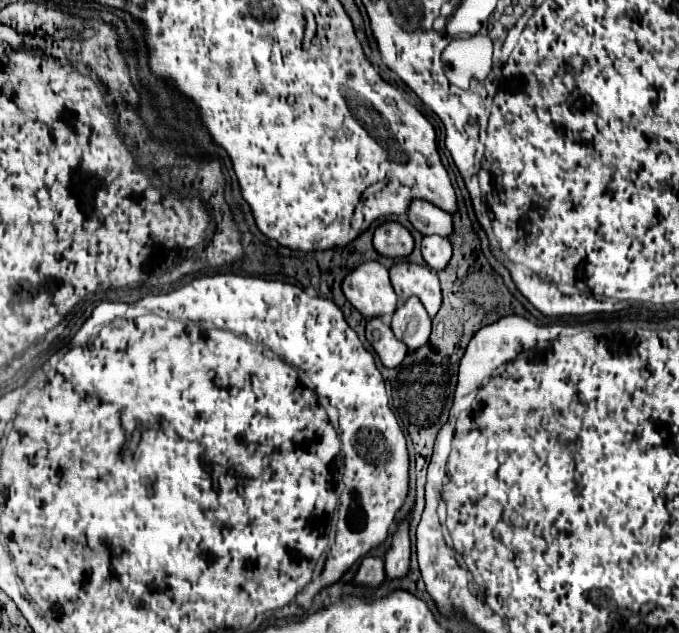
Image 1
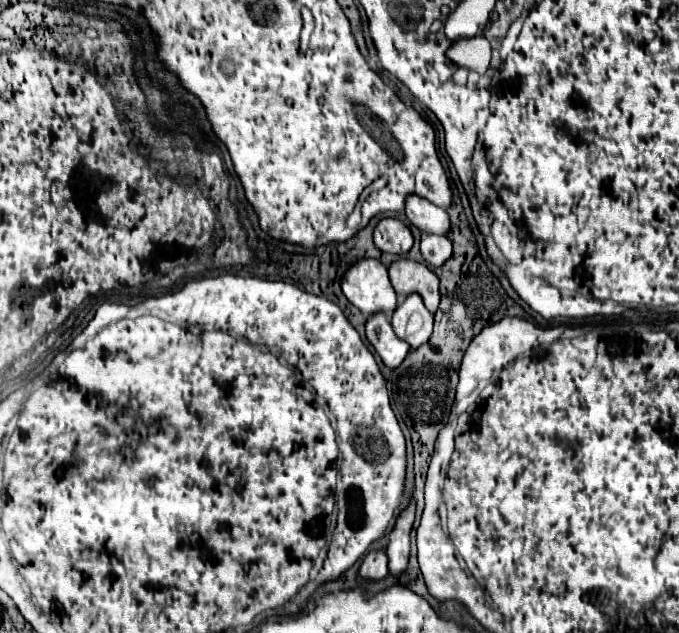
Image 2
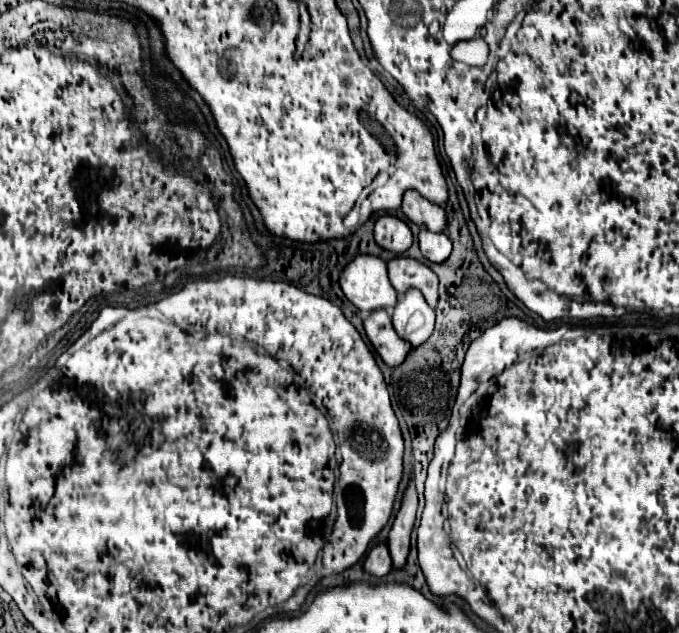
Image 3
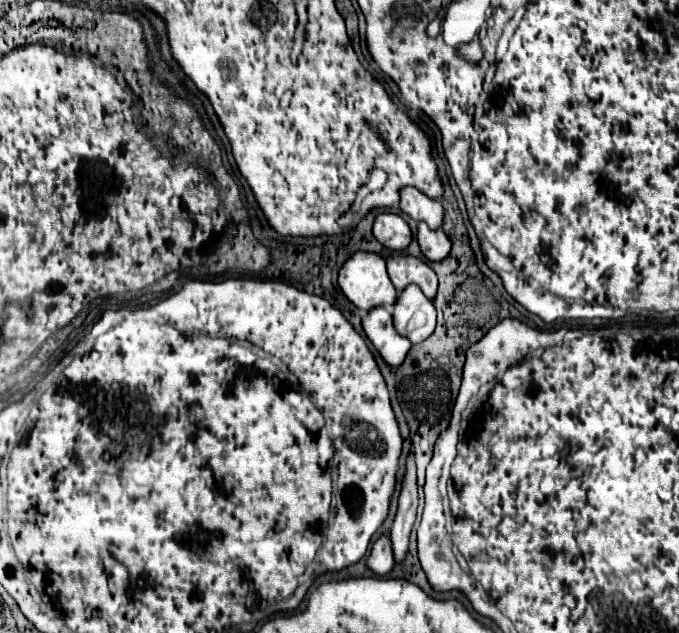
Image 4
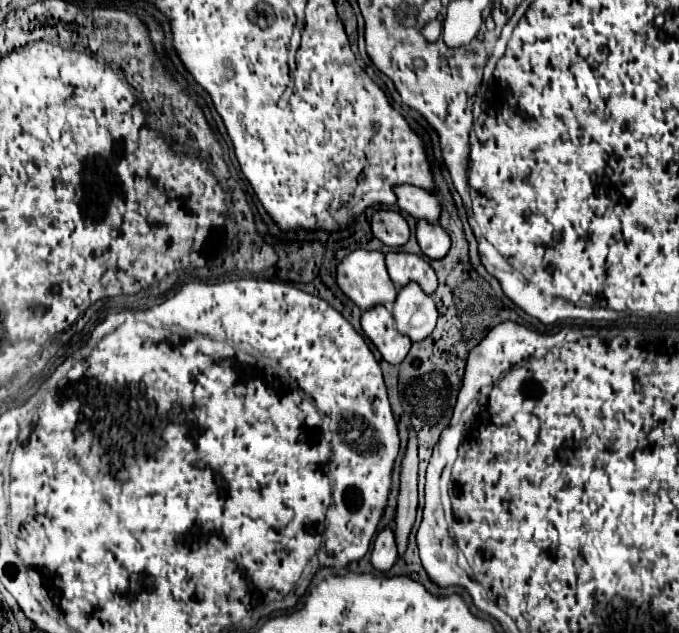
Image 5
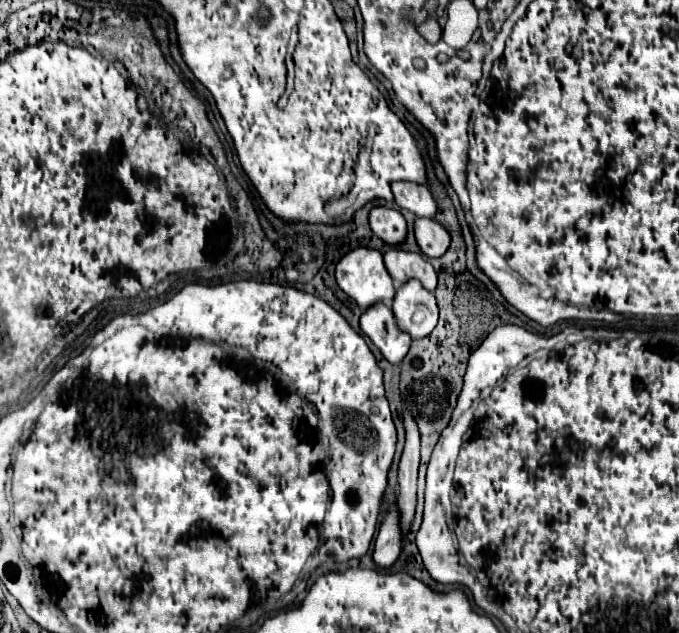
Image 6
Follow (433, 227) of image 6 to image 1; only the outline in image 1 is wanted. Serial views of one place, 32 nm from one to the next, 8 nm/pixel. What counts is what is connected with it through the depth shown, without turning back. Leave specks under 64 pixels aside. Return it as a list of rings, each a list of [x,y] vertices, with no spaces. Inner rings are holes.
[[[426,236],[422,240],[422,256],[434,272],[444,270],[452,258],[450,240],[442,236]]]

